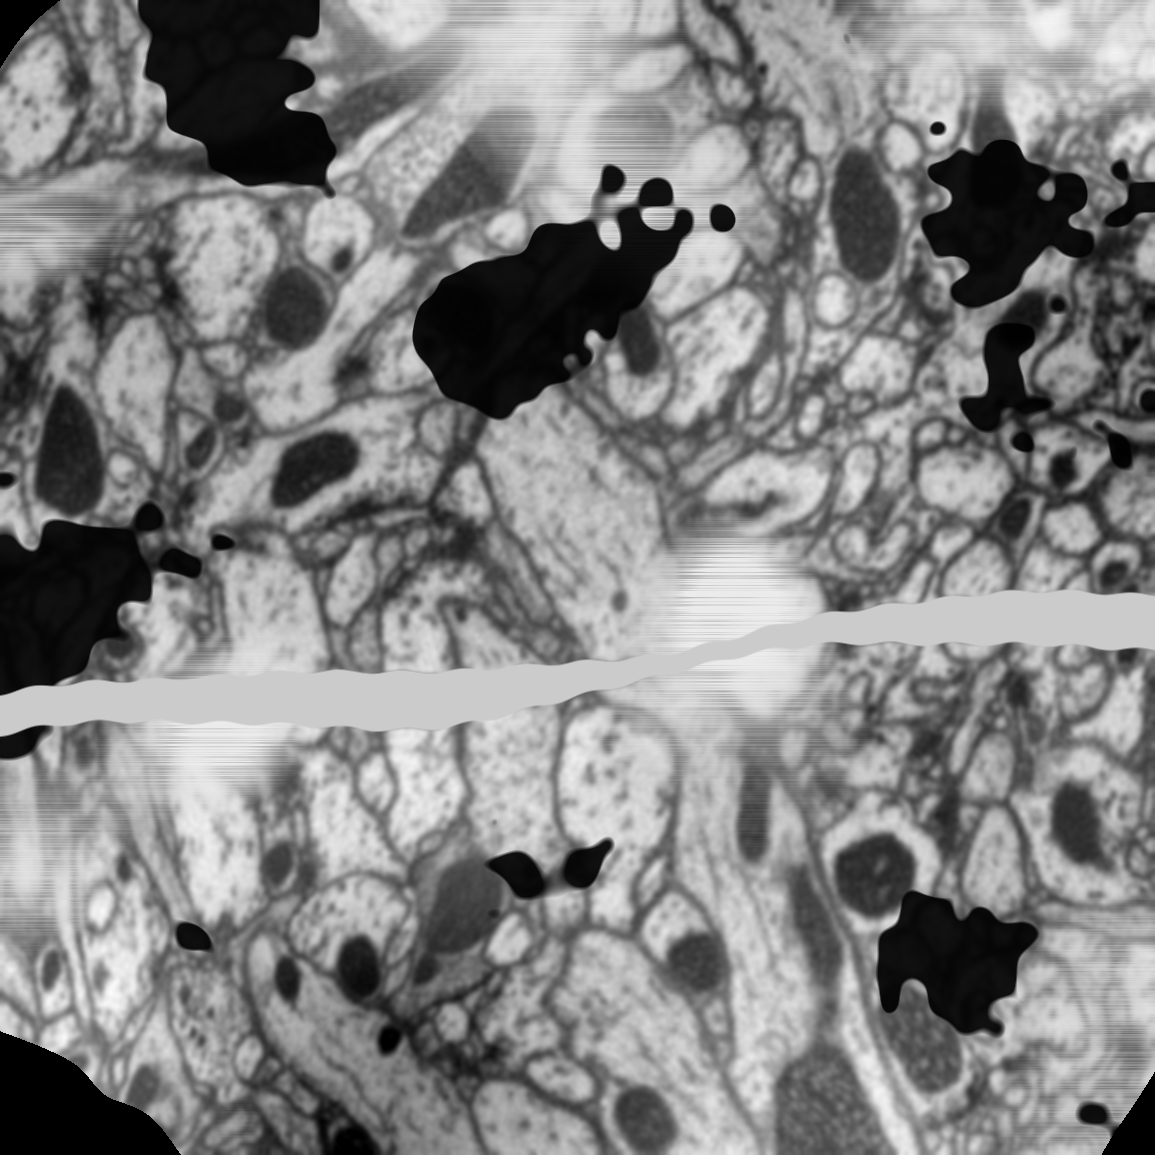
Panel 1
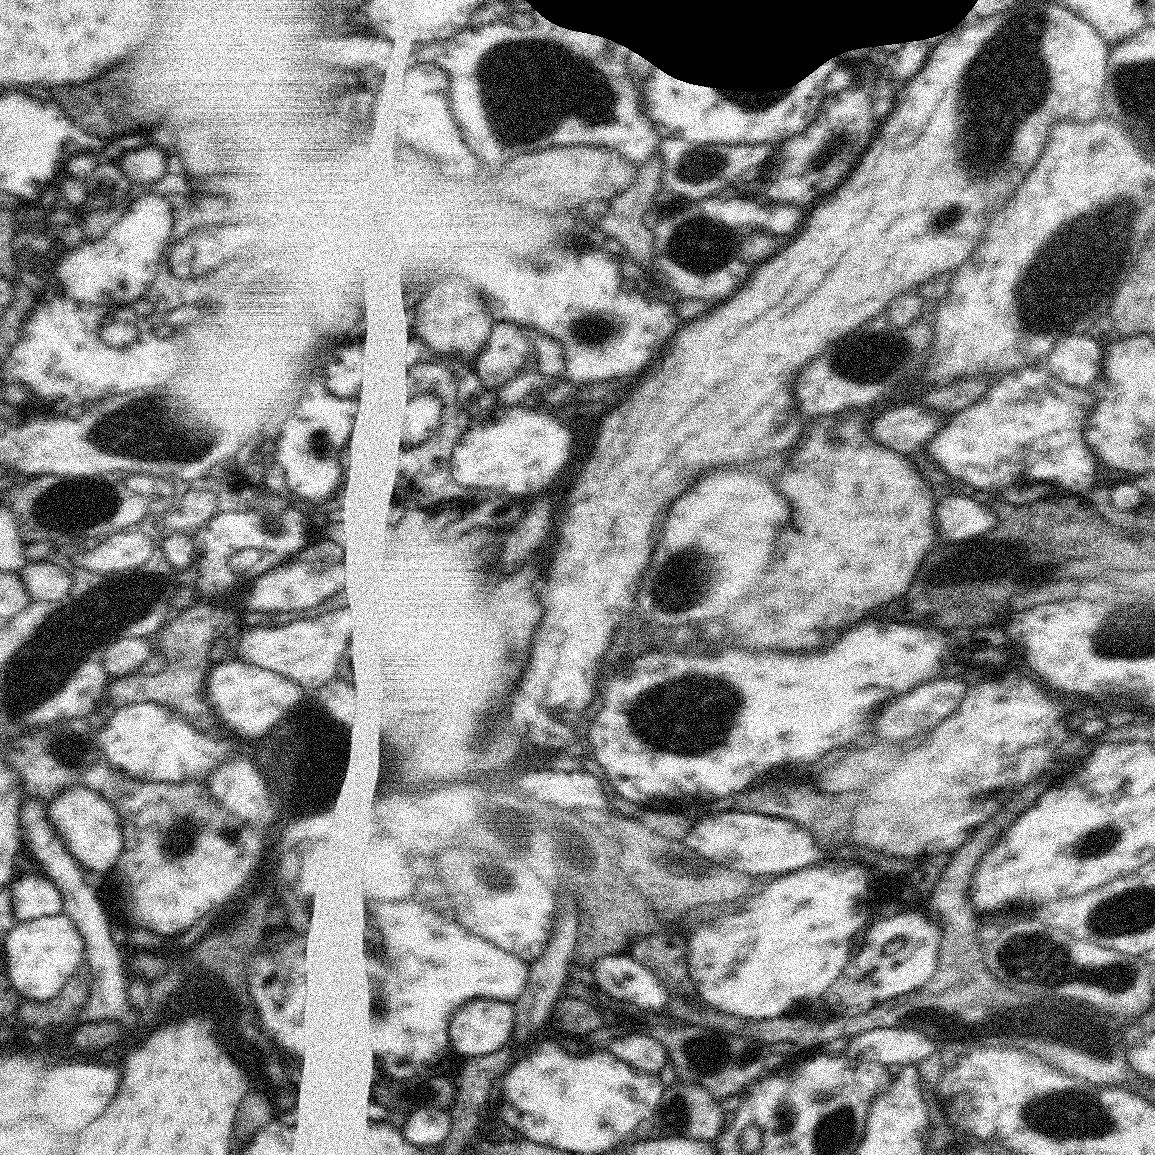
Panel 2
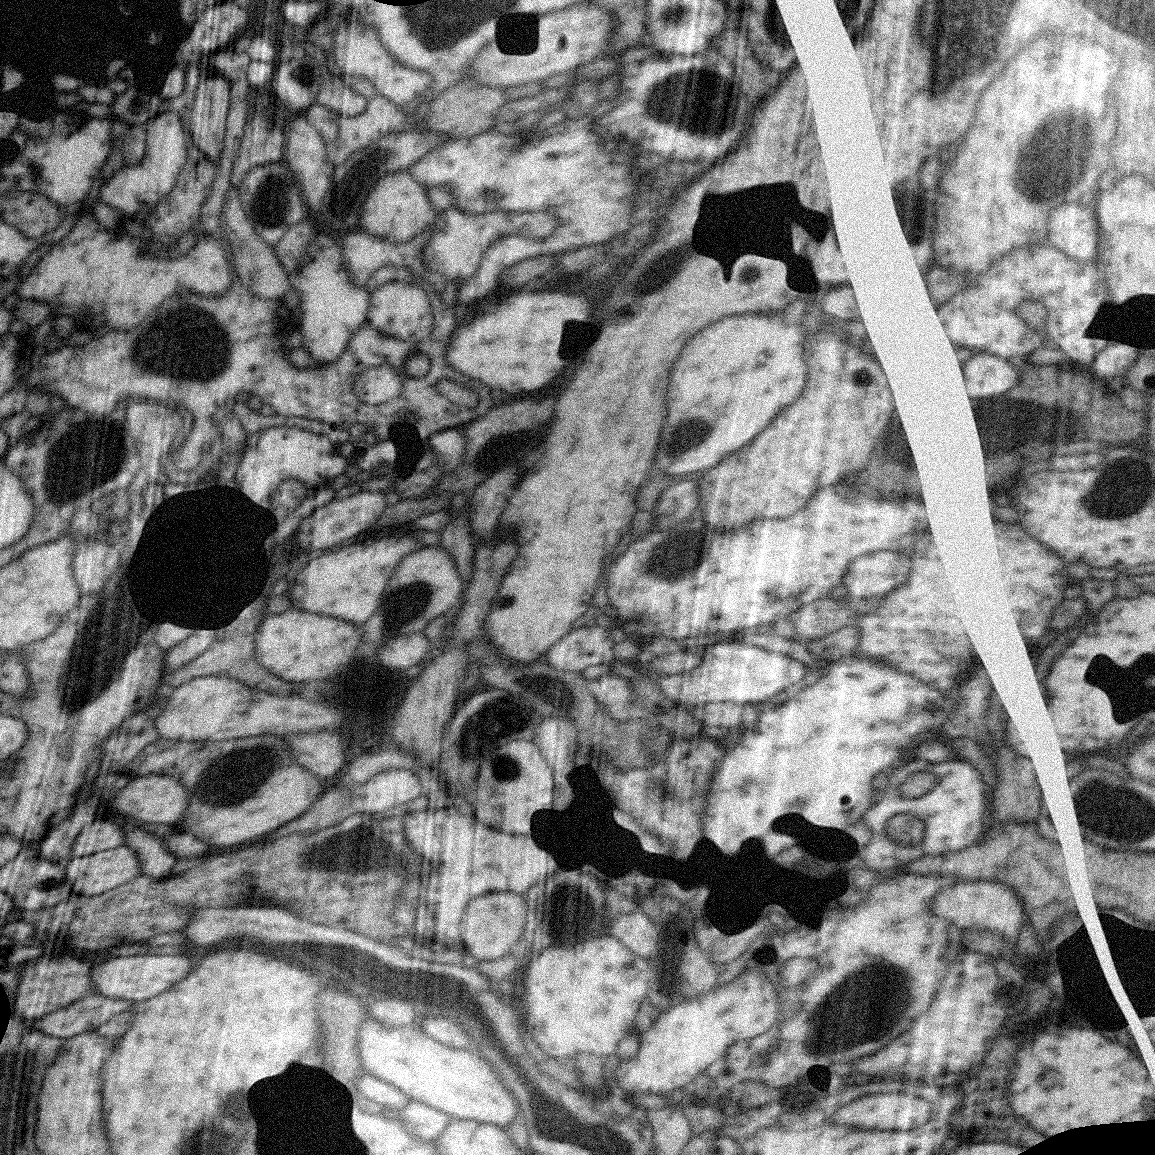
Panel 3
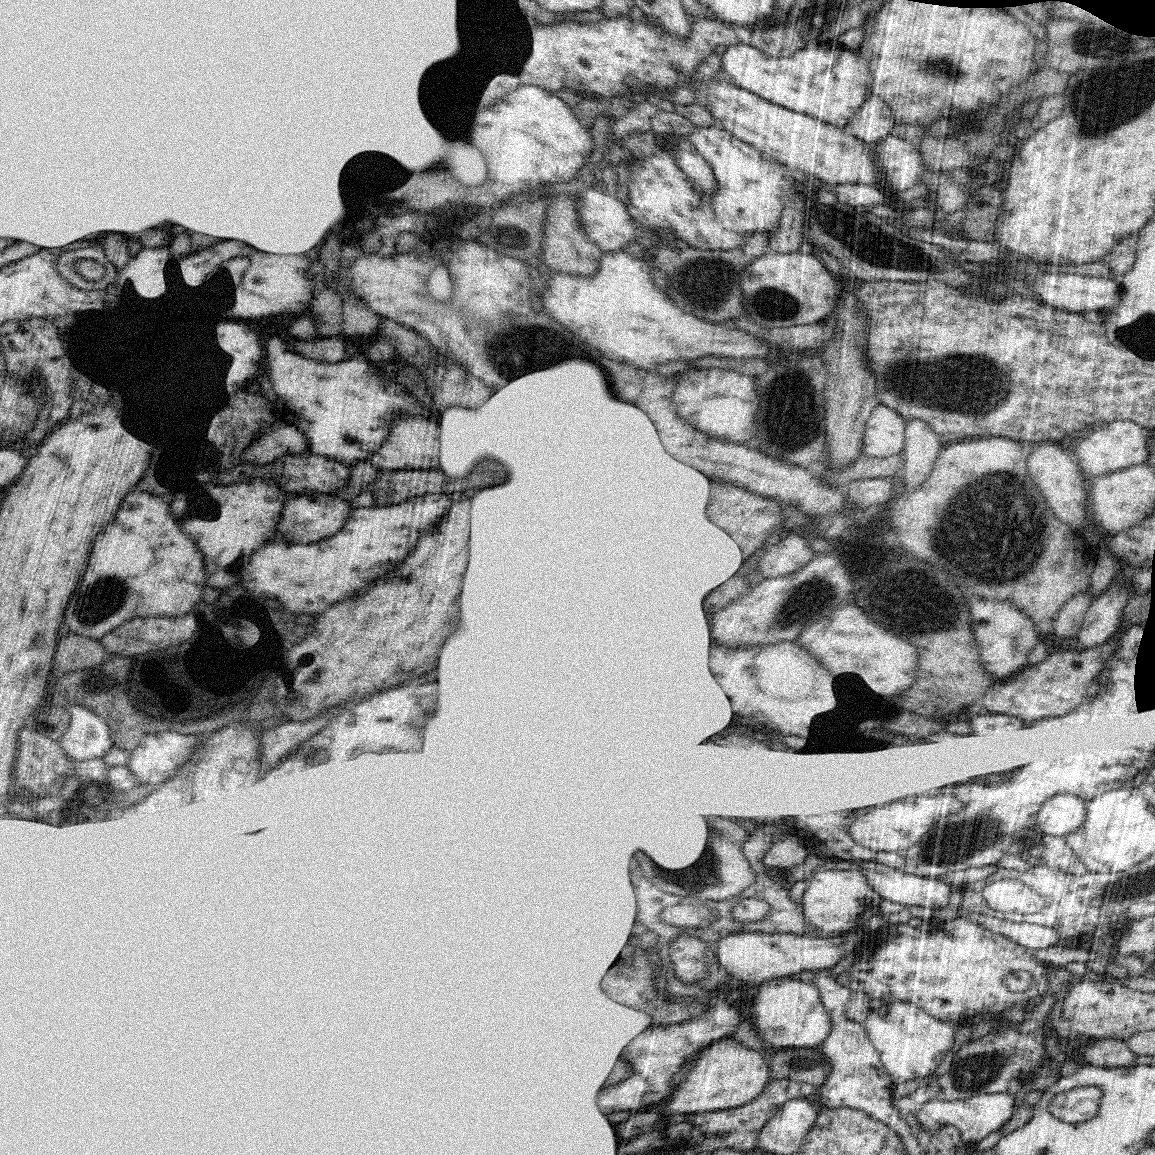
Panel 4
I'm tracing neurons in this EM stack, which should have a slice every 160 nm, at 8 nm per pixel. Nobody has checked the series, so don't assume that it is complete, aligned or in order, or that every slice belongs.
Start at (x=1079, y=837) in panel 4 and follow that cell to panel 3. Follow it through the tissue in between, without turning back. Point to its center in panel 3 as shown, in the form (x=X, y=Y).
(x=23, y=605)

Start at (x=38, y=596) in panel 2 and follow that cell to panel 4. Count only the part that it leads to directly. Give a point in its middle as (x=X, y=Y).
(x=1059, y=815)

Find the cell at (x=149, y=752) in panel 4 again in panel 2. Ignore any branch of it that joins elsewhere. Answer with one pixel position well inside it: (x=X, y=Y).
(x=965, y=515)

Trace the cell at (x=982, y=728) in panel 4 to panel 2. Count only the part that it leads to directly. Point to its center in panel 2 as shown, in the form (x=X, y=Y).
(x=127, y=656)

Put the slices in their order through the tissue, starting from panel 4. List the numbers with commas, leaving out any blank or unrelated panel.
4, 1, 3, 2

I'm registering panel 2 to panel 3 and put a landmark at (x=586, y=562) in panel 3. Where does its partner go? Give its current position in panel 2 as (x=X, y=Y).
(x=589, y=692)

